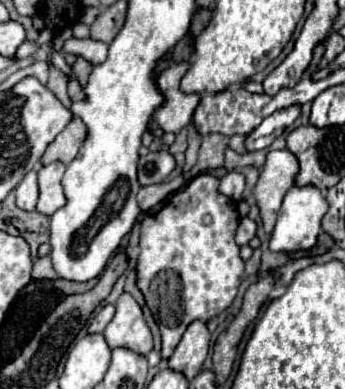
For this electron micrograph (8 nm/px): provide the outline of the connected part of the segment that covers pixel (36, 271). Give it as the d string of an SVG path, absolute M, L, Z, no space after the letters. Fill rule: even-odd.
M44 255L44 257L38 257L33 263L32 279L35 281L47 280L52 281L57 276L53 269L52 263L50 263L50 255Z

